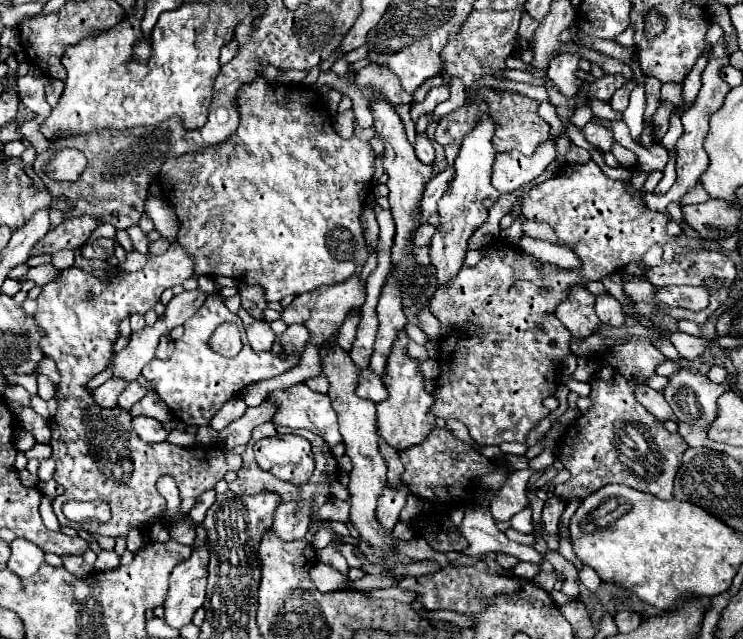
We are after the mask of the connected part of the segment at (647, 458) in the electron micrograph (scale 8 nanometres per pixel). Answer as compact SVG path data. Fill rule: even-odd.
M646 275L624 279L622 287L632 299L634 311L650 319L654 327L646 327L634 317L626 317L622 327L600 323L596 331L598 335L626 339L626 343L616 343L602 351L602 359L606 361L598 361L598 371L588 381L592 387L592 407L567 428L558 445L558 459L562 461L564 469L570 471L570 479L563 485L552 485L549 491L564 500L588 497L600 487L612 483L630 485L632 489L652 493L660 499L672 499L672 483L680 467L682 453L688 447L680 435L668 433L662 423L646 421L646 409L640 407L634 391L638 385L646 385L650 375L656 373L656 367L666 361L666 357L652 343L656 339L668 339L670 333L678 331L678 319L664 313L660 305L698 311L708 305L708 291L704 287L654 287Z

